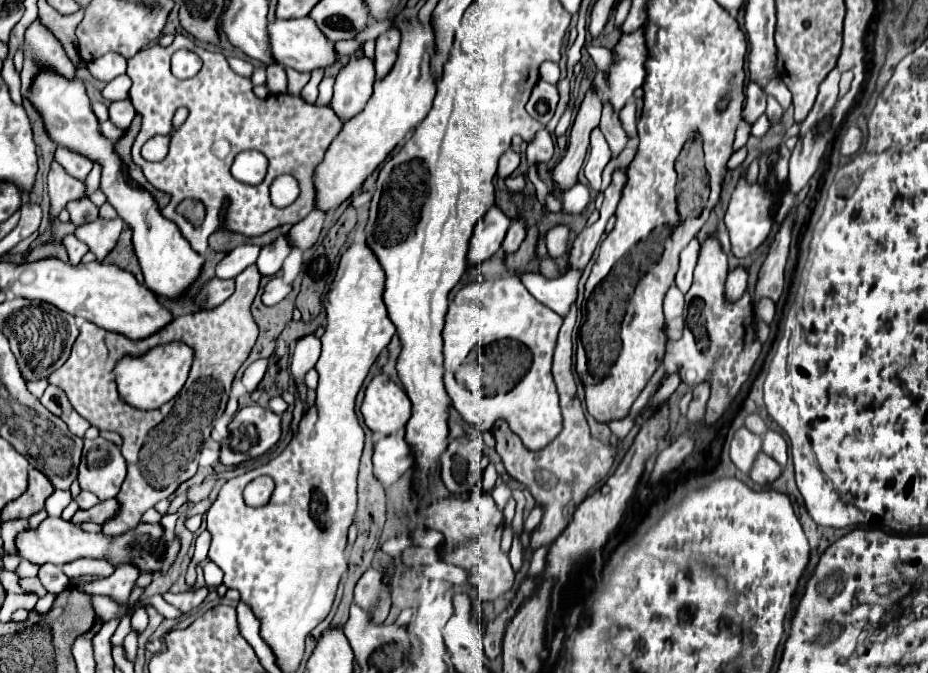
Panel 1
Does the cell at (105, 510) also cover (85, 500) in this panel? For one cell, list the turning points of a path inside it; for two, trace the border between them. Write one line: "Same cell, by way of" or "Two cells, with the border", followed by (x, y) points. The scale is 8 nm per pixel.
Two cells, with the border (80, 510), (90, 509), (91, 507), (94, 507), (95, 505), (97, 505), (97, 503), (100, 502)

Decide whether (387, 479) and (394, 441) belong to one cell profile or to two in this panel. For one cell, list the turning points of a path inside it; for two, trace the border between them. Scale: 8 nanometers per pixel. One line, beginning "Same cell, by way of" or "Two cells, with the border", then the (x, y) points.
Same cell, by way of (390, 460)

